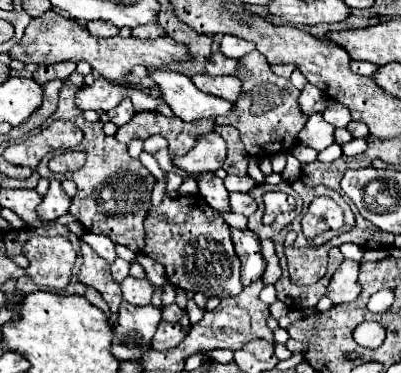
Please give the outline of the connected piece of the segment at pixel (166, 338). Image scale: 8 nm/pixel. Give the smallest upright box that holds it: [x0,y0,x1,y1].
[151,321,185,351]

